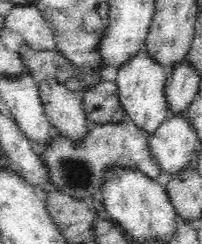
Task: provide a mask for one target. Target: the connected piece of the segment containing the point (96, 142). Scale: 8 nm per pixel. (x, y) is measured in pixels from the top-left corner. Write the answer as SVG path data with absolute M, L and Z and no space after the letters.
M125 120L117 124L90 125L89 134L80 141L80 146L75 146L75 141L56 133L50 145L37 148L37 151L48 165L48 173L54 184L50 190L60 190L75 198L86 199L93 198L93 195L100 190L103 170L110 165L134 166L147 177L158 179L166 186L168 174L164 173L162 165L154 157L153 150L150 149L150 138L151 134L144 128Z

